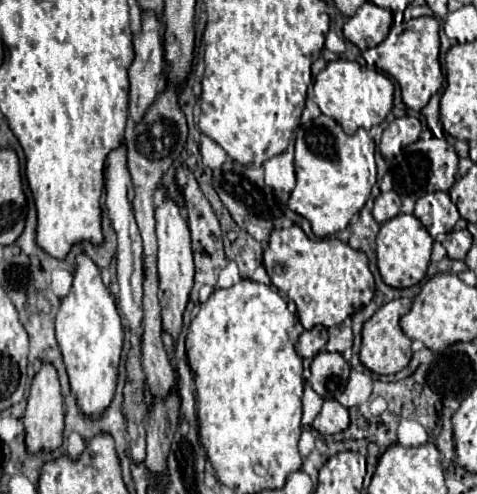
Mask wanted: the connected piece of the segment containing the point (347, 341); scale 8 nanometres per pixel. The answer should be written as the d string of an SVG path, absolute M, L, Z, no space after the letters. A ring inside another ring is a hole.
M345 319L343 323L335 325L329 329L329 341L327 341L327 351L337 351L343 353L353 345L353 333L351 333L351 319Z

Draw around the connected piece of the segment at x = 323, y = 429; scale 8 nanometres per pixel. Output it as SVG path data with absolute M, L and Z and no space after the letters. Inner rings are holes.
M325 401L321 413L313 419L311 427L321 435L337 435L349 427L349 413L339 401Z

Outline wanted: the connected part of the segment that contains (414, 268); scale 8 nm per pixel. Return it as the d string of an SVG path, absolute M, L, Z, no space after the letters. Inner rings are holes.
M397 215L387 223L383 223L377 235L377 267L383 281L395 289L417 285L427 273L431 245L433 245L431 235L413 215Z

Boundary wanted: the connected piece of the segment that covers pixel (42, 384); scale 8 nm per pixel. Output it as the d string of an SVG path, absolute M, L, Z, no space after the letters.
M43 363L41 371L35 375L27 399L27 411L23 415L25 425L25 447L29 453L41 453L41 451L57 451L61 447L63 439L63 397L59 387L59 377L53 365Z

